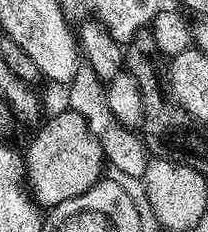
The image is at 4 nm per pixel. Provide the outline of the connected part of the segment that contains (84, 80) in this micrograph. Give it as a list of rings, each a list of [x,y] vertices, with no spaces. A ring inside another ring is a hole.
[[[82,61],[75,71],[74,79],[67,86],[68,105],[67,108],[74,113],[82,115],[90,127],[91,133],[99,141],[103,149],[107,164],[116,173],[133,175],[134,178],[142,179],[150,160],[150,155],[143,143],[143,138],[124,124],[114,115],[110,109],[107,88],[103,78],[97,75],[88,62]]]

